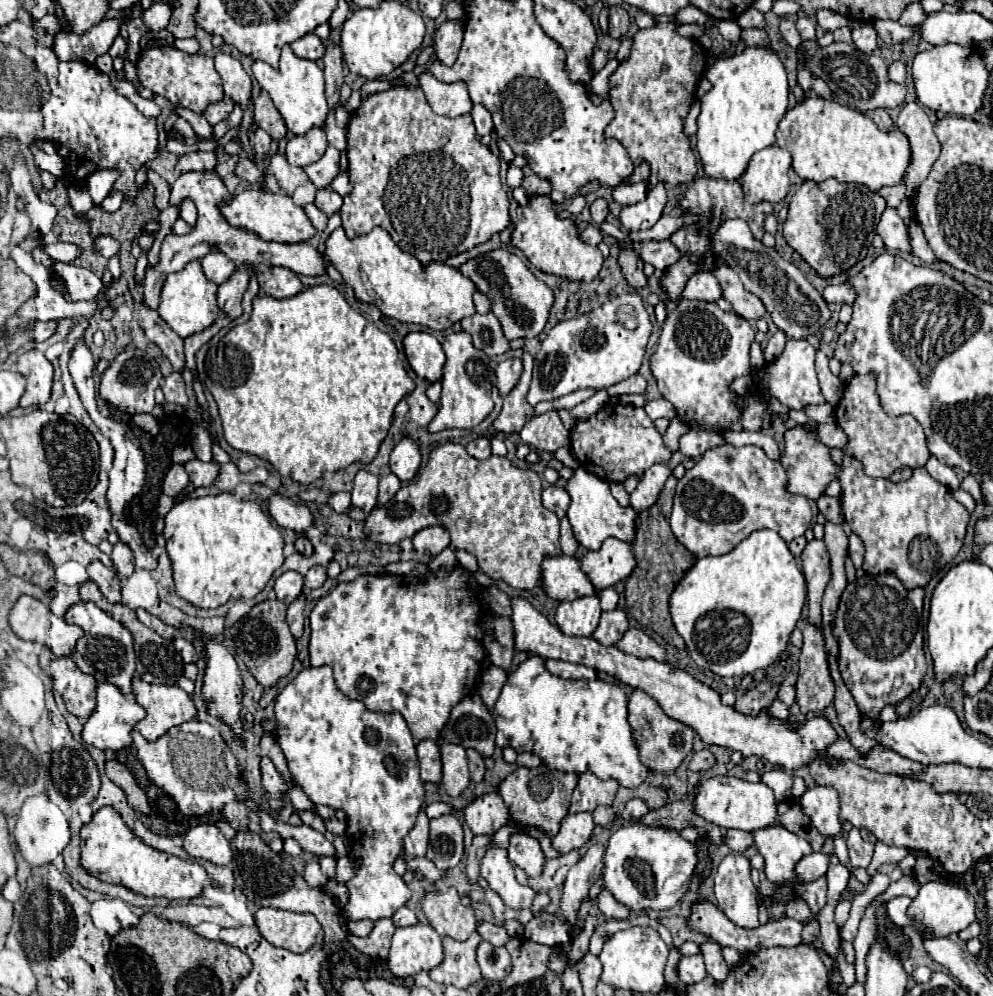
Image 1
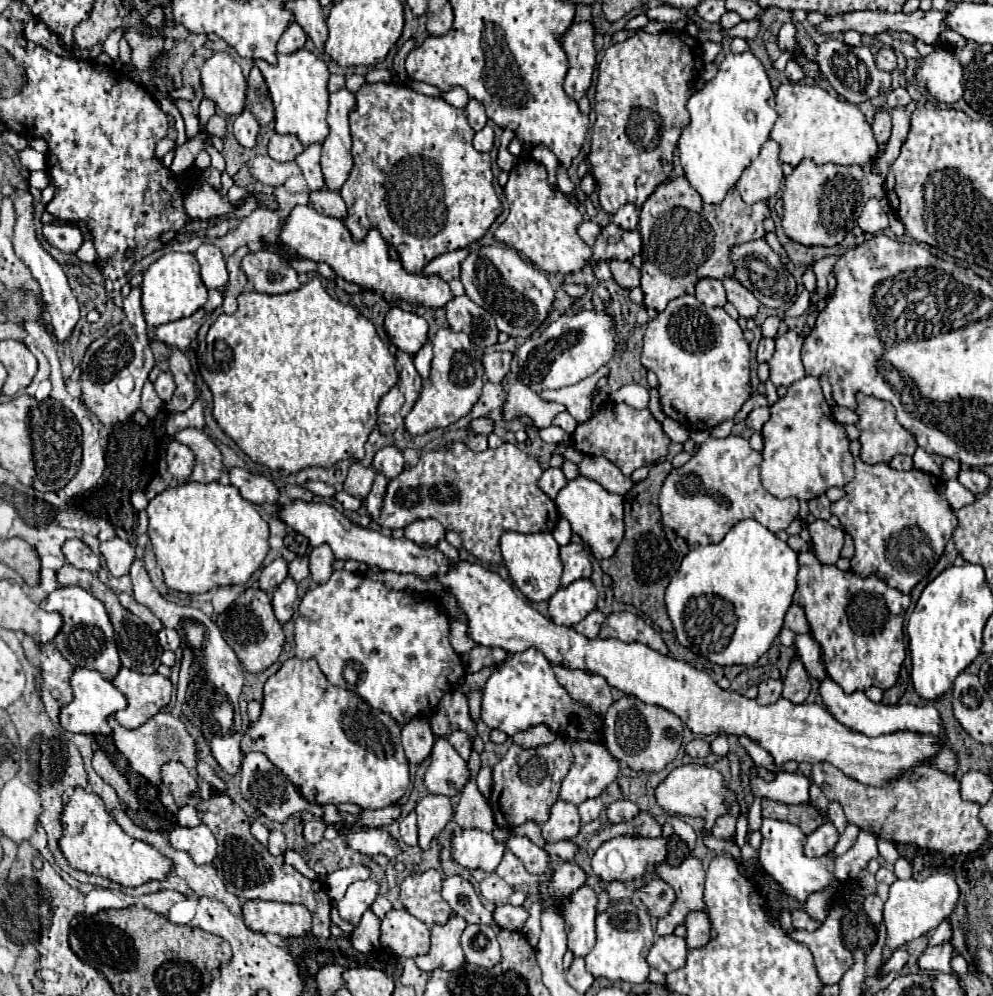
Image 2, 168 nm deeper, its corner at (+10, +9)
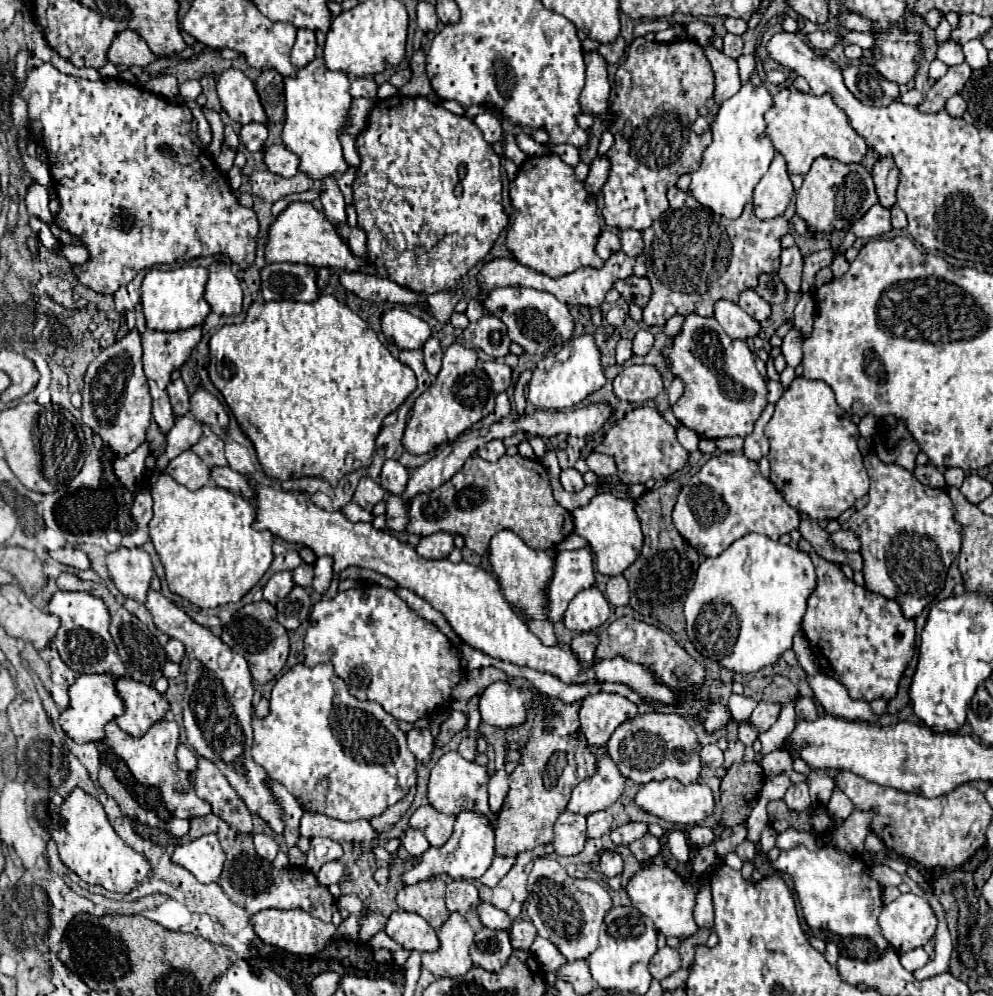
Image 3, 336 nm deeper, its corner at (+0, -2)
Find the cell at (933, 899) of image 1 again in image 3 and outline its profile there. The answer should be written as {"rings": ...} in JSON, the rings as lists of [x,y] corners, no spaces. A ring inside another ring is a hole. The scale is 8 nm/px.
{"rings":[[[912,892],[900,894],[880,912],[878,926],[882,936],[898,954],[924,946],[936,932],[936,916],[930,904]]]}

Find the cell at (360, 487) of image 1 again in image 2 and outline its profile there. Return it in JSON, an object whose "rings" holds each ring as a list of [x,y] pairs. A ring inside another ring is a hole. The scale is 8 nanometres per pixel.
{"rings":[[[358,461],[350,465],[350,471],[348,471],[348,477],[344,481],[344,491],[360,501],[366,499],[366,495],[370,493],[370,487],[372,487],[372,481],[376,477],[376,471],[372,467],[362,467]]]}

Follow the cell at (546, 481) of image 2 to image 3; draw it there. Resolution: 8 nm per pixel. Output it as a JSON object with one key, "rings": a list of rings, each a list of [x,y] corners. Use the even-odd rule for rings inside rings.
{"rings":[[[566,468],[566,470],[560,472],[560,484],[568,492],[580,492],[586,486],[584,480],[582,480],[582,474],[574,468]]]}

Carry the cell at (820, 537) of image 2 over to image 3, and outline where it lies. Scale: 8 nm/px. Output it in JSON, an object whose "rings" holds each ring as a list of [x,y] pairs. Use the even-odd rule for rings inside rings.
{"rings":[[[838,530],[832,534],[832,542],[842,550],[860,550],[860,540],[852,530]]]}

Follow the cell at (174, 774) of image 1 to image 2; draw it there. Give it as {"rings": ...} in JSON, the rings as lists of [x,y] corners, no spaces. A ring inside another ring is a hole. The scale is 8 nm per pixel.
{"rings":[[[156,713],[152,719],[148,719],[142,727],[138,729],[124,729],[114,717],[108,719],[110,727],[112,727],[112,737],[114,737],[114,743],[118,747],[118,751],[128,759],[130,767],[140,773],[142,777],[146,777],[150,783],[154,783],[158,789],[160,789],[160,801],[162,805],[172,811],[172,813],[178,813],[180,805],[174,801],[172,793],[168,791],[168,787],[162,783],[162,777],[160,777],[160,769],[164,763],[170,763],[170,761],[180,761],[182,765],[186,765],[186,769],[190,771],[190,775],[194,775],[194,779],[198,781],[200,785],[200,791],[198,795],[202,799],[210,799],[212,793],[210,793],[210,787],[208,783],[196,773],[196,765],[198,765],[198,749],[196,749],[196,741],[194,737],[186,731],[186,725],[184,721],[180,721],[178,717],[170,715],[170,713]]]}

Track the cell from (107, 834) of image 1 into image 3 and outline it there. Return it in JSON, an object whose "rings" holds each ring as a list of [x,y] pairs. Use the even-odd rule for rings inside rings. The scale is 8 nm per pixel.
{"rings":[[[82,788],[72,790],[60,804],[58,818],[52,818],[42,826],[56,842],[60,860],[88,884],[100,884],[112,892],[130,892],[150,874],[148,860],[120,840],[120,836],[112,830],[100,802]]]}

